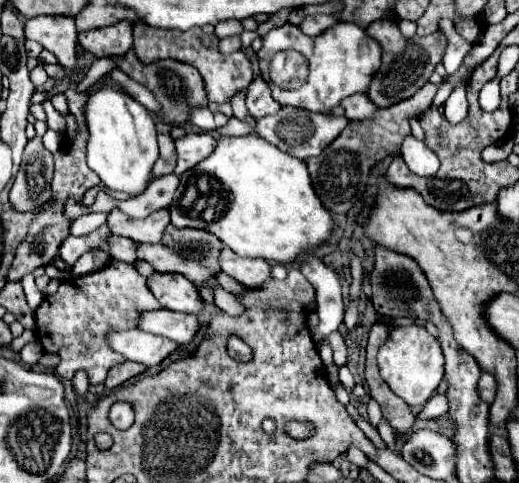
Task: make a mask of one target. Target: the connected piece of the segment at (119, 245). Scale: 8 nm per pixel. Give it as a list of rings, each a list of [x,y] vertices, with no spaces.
[[[111,234],[107,238],[107,252],[109,252],[111,258],[127,262],[127,264],[133,264],[137,260],[133,242],[129,238],[121,238],[121,236],[115,236],[115,234]]]

